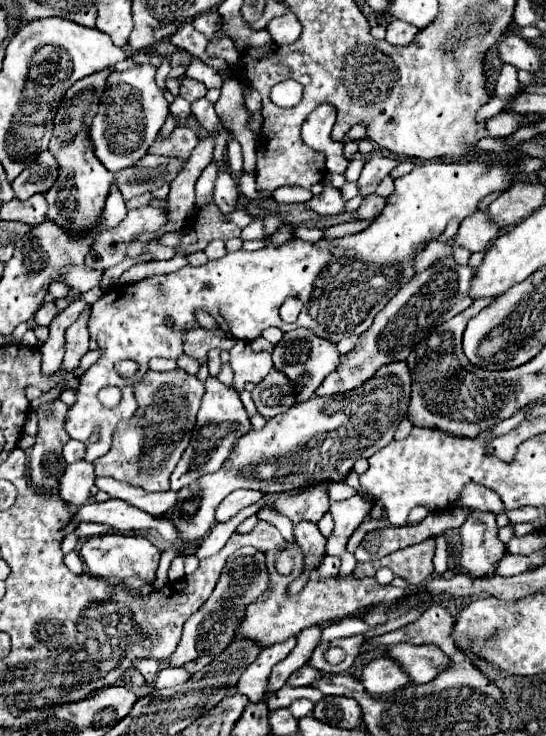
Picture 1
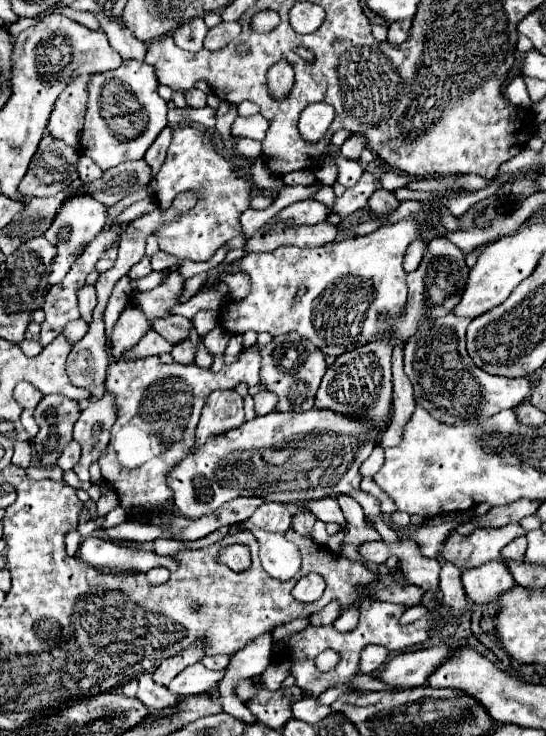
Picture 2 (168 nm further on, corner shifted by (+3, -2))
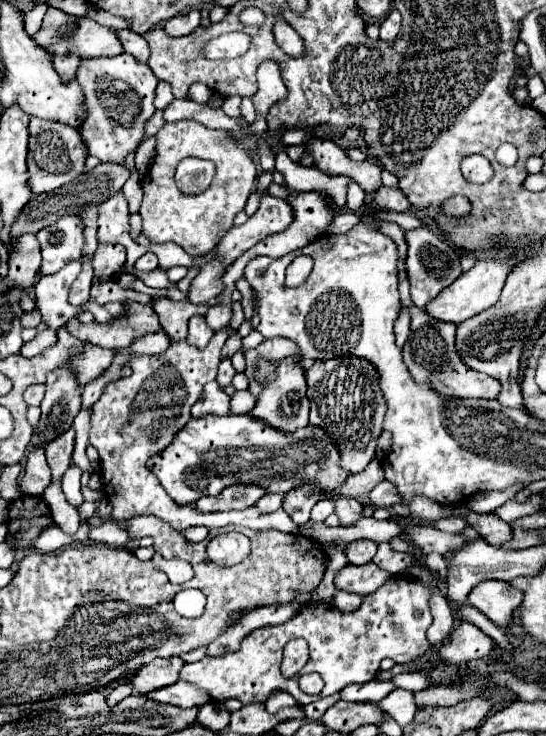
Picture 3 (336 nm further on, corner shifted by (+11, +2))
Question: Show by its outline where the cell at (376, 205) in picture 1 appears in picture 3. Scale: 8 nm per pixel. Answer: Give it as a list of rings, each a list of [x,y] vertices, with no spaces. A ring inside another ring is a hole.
[[[381,187],[375,193],[375,203],[385,209],[385,211],[399,211],[405,213],[411,209],[411,203],[407,201],[407,197],[401,193],[401,189],[389,189],[389,187]]]

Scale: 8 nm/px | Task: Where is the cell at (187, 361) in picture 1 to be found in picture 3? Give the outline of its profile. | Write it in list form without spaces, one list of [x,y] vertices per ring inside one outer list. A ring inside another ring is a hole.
[[[151,297],[151,301],[153,301],[153,311],[159,315],[161,327],[171,337],[171,341],[185,339],[187,337],[187,321],[193,315],[201,315],[203,311],[207,311],[219,303],[217,297],[207,303],[201,303],[201,305],[193,305],[187,301],[171,301],[167,297]]]

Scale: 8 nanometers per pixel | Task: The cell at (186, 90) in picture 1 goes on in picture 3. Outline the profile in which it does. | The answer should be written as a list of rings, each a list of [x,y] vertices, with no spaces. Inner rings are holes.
[[[193,83],[193,87],[189,87],[189,99],[195,103],[207,103],[211,99],[213,91],[205,85],[205,83]]]

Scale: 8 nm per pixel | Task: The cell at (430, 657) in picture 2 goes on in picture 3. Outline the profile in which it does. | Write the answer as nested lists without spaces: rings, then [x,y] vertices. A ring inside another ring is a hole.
[[[463,621],[459,629],[453,631],[453,635],[443,643],[439,649],[441,661],[449,665],[459,665],[471,659],[483,659],[495,649],[495,641],[485,635],[477,625]]]

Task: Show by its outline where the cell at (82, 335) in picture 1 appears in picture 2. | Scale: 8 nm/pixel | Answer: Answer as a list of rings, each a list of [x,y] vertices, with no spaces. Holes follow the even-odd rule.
[[[85,285],[79,293],[79,311],[81,311],[81,319],[85,319],[87,323],[93,321],[93,309],[97,305],[97,295],[95,295],[95,287],[93,285]]]

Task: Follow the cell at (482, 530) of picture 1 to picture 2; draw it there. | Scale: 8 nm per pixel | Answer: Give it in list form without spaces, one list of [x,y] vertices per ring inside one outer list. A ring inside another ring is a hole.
[[[503,559],[463,569],[463,587],[467,591],[467,597],[479,605],[497,601],[497,597],[511,589],[513,585],[515,585],[513,575]]]

